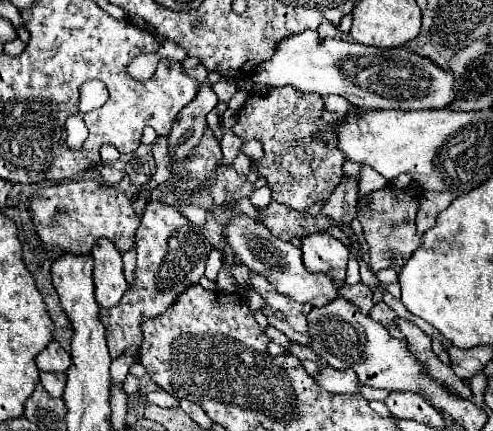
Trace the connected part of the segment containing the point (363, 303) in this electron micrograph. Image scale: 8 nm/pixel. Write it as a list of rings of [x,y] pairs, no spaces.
[[[358,282],[358,284],[354,284],[354,286],[344,284],[338,292],[340,292],[340,296],[344,296],[346,300],[354,302],[354,304],[360,308],[362,314],[368,314],[370,308],[374,306],[374,302],[372,302],[372,290],[370,290],[366,284],[362,284],[362,282]]]

